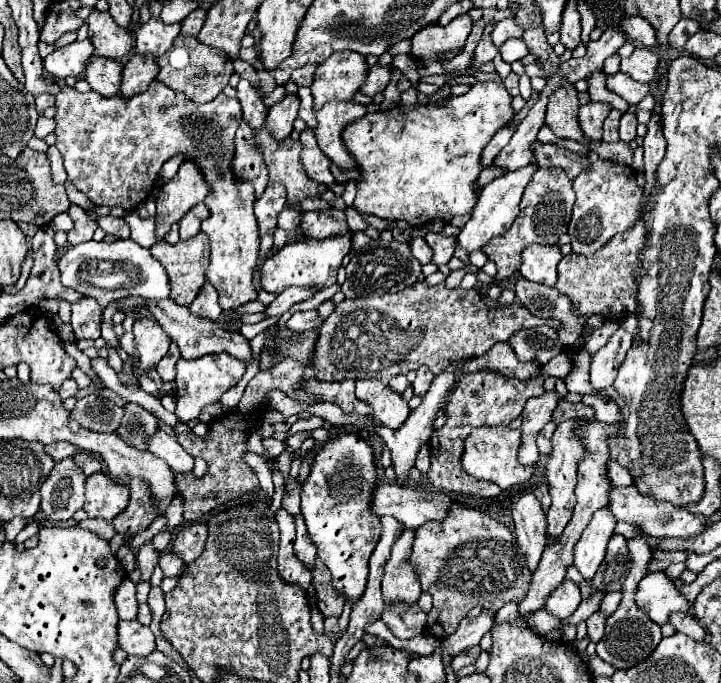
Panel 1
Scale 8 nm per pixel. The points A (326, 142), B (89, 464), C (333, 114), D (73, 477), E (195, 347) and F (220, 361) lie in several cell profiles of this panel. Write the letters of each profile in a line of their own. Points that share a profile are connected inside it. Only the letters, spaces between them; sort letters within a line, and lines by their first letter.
A C
B
D
E
F

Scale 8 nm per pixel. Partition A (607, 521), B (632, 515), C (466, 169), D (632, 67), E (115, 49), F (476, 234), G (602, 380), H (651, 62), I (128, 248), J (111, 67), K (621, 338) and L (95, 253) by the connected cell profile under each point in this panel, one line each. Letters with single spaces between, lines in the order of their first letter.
A
B
C
D H
E
F
G K
I L
J

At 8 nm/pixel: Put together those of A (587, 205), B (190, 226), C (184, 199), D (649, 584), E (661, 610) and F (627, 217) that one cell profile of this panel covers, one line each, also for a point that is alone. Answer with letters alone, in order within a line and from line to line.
A F
B
C
D E

